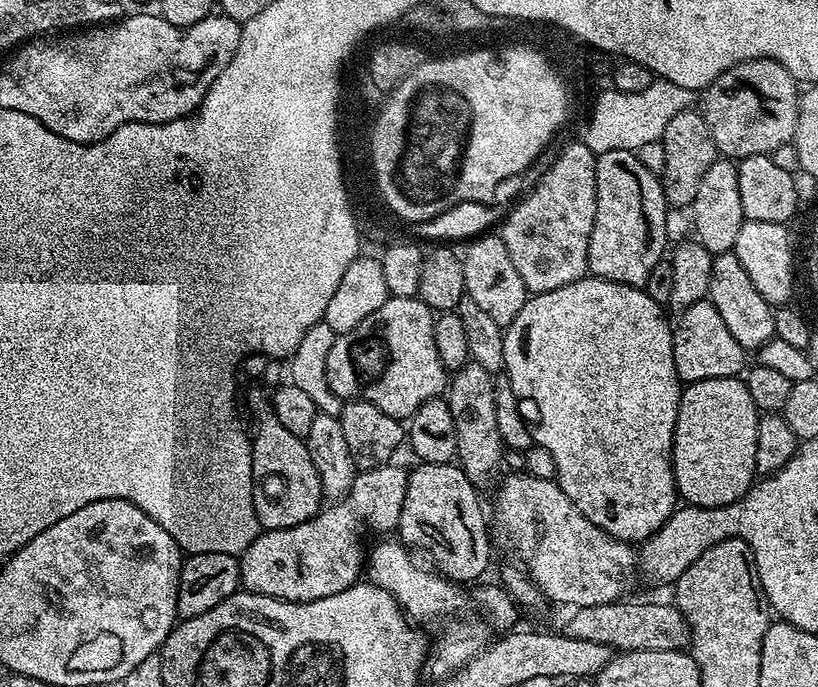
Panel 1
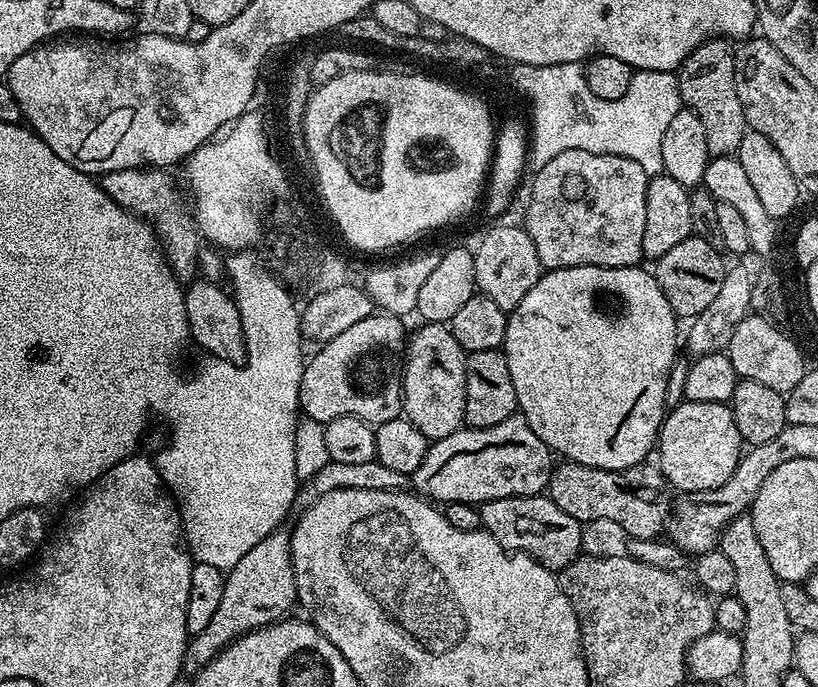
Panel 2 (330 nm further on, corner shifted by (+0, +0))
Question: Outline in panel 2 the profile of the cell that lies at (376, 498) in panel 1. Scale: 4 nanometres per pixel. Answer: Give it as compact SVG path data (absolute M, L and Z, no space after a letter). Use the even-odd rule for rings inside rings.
M517 414L498 422L498 426L462 426L454 434L446 434L446 438L431 441L426 458L422 458L418 470L410 473L410 484L421 497L440 506L479 506L494 498L541 495L547 489L553 467L552 449L530 430L526 418Z

